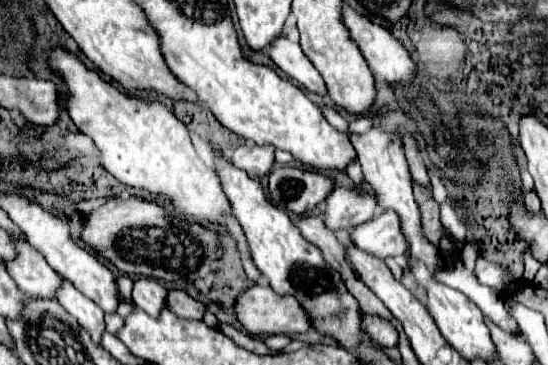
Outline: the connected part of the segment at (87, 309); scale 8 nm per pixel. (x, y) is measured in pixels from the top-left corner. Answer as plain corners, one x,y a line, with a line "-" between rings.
60,277
56,301
60,305
64,305
64,309
72,317
76,317
82,327
86,327
90,331
90,335
96,343
100,343
100,335
104,331
104,311
96,303
92,303
92,299
88,299
84,293
76,291
76,287
68,279

